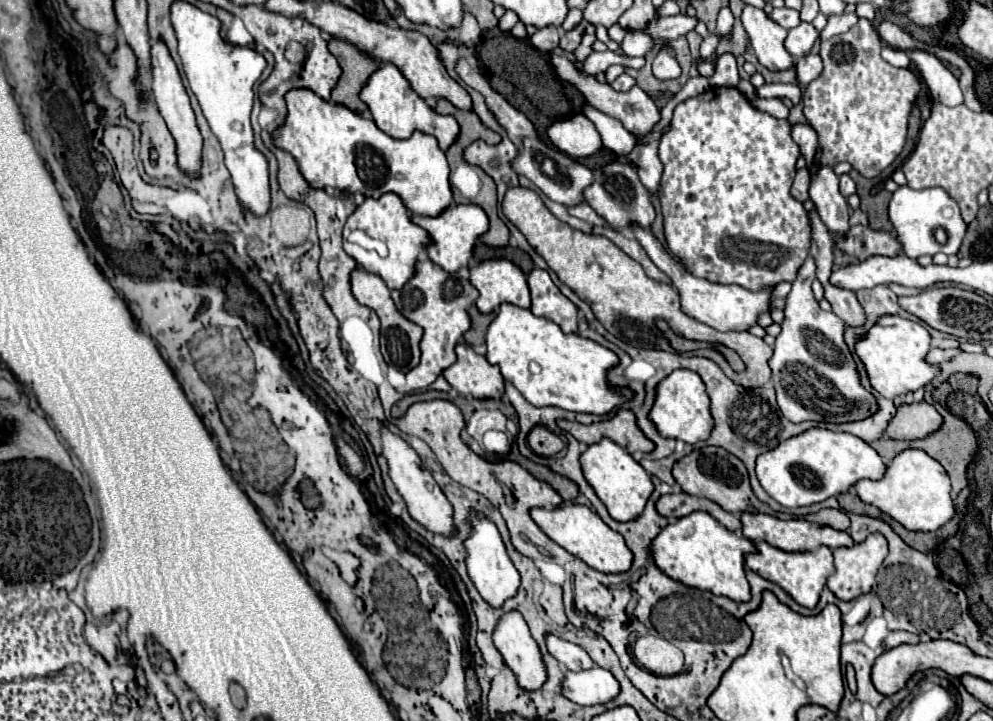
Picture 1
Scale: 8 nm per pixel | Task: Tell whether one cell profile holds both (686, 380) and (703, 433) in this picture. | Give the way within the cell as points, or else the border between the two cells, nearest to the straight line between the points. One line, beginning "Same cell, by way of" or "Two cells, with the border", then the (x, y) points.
Same cell, by way of (705, 413)

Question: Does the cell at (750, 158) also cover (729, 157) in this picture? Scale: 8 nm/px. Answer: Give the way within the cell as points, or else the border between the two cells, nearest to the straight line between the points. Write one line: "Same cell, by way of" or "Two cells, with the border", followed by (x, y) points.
Same cell, by way of (740, 162)

